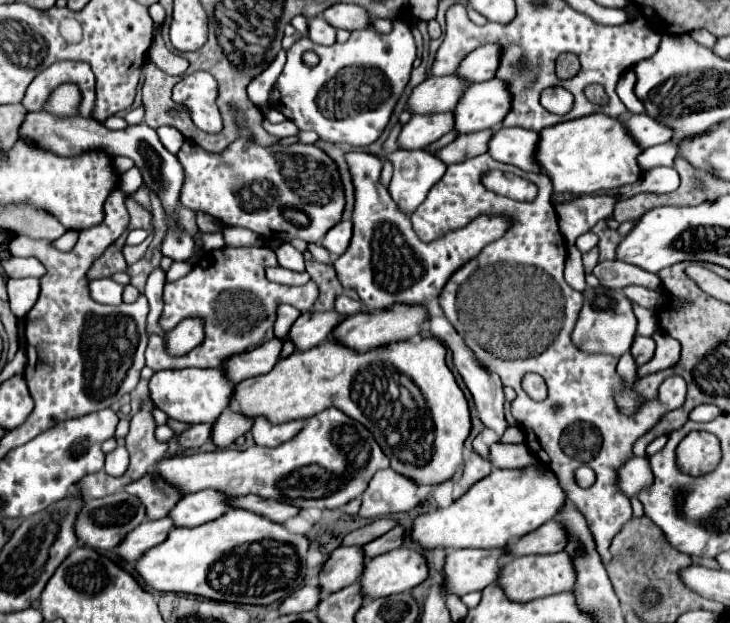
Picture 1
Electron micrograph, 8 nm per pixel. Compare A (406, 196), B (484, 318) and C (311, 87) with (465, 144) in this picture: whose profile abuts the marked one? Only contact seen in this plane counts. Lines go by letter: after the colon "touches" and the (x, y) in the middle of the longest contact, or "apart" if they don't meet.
A: touches (440, 160)
B: touches (466, 159)
C: apart

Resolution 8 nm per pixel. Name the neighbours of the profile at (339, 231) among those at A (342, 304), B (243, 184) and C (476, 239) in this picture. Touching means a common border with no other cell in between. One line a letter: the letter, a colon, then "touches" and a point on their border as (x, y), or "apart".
A: apart
B: touches (330, 229)
C: touches (349, 242)

